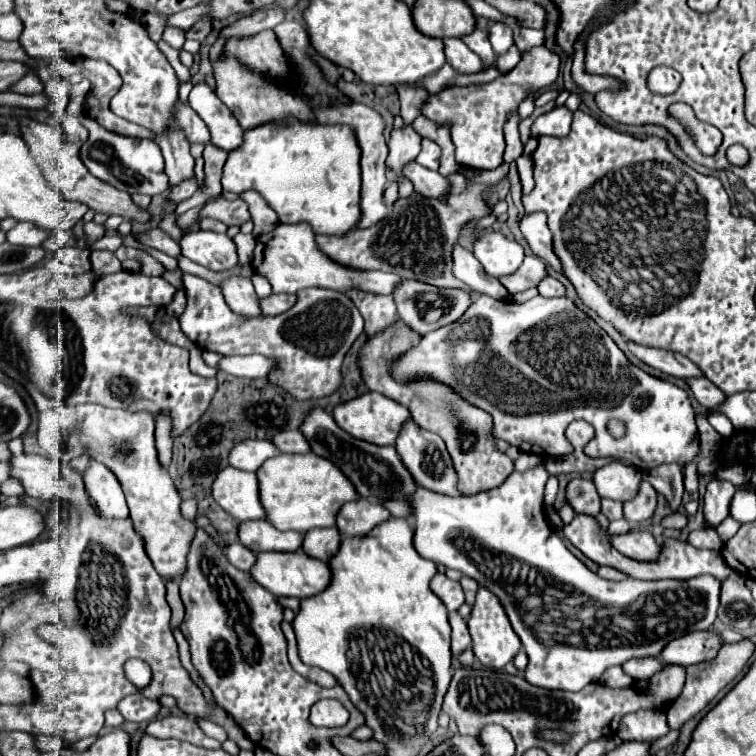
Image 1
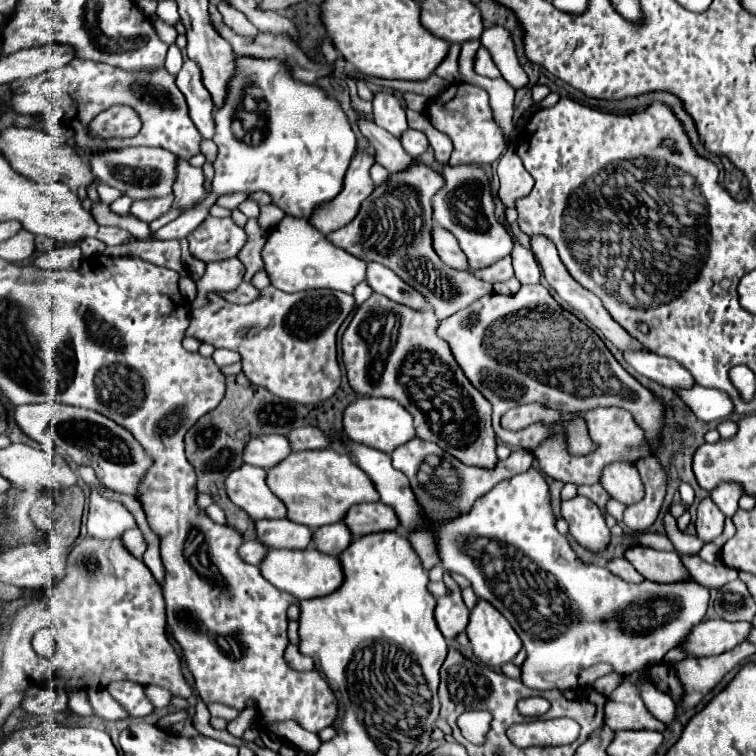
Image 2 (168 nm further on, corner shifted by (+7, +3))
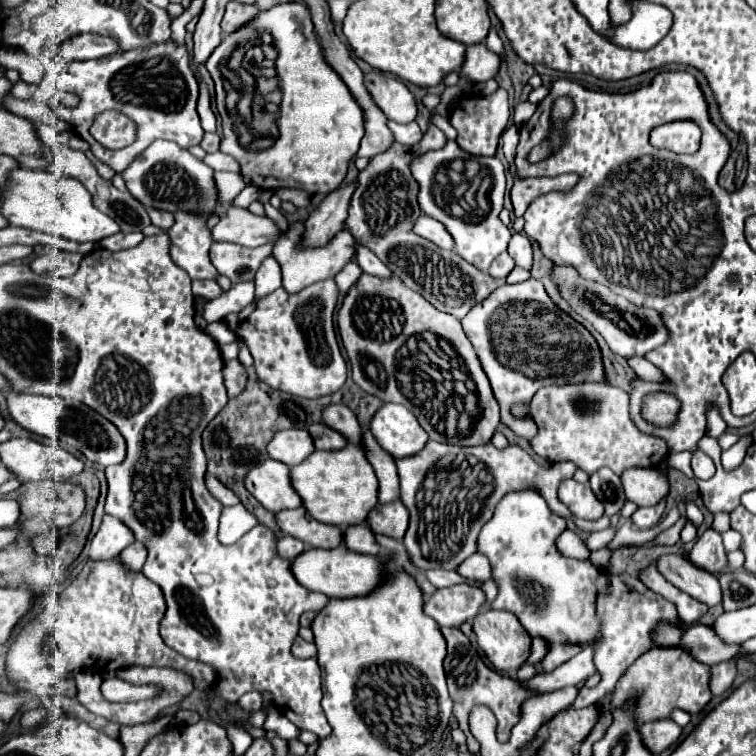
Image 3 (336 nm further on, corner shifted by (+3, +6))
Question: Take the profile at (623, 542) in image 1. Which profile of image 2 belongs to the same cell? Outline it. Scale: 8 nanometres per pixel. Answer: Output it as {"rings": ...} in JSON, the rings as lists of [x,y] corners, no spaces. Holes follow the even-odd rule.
{"rings":[[[637,546],[627,550],[627,560],[647,580],[653,580],[659,584],[675,584],[675,582],[691,580],[691,574],[683,566],[677,552],[661,552],[661,550]]]}

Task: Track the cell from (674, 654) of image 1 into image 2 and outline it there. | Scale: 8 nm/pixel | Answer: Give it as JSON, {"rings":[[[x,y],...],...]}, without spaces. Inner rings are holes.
{"rings":[[[707,620],[701,622],[681,646],[689,656],[713,656],[733,650],[737,644],[745,642],[753,630],[751,622],[727,622],[727,620]]]}

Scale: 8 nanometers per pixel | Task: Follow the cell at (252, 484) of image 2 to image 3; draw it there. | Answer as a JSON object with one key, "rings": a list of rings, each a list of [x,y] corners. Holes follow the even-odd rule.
{"rings":[[[267,459],[245,475],[245,489],[271,513],[301,507],[299,495],[289,483],[289,467]]]}

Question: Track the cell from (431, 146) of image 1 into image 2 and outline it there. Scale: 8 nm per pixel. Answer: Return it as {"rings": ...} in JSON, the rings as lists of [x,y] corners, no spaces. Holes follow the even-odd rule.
{"rings":[[[411,128],[405,130],[399,140],[401,140],[405,152],[409,152],[409,156],[413,156],[413,158],[421,156],[421,154],[427,150],[427,146],[429,146],[429,142],[427,142],[427,138],[423,136],[423,132],[411,130]]]}

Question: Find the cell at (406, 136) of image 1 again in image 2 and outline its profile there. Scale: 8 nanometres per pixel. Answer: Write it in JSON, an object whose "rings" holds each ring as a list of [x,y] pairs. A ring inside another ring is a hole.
{"rings":[[[377,92],[373,94],[373,118],[375,122],[391,132],[393,136],[401,136],[401,132],[407,130],[407,118],[405,118],[405,108],[401,100],[391,94],[391,92]]]}

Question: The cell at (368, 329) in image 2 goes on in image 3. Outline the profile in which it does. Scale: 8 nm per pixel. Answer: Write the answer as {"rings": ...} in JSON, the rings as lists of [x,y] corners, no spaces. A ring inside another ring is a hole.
{"rings":[[[363,273],[357,285],[345,295],[339,309],[339,333],[353,367],[353,381],[365,393],[371,393],[381,401],[401,403],[411,409],[429,439],[459,447],[477,447],[491,441],[499,427],[499,405],[459,319],[437,311],[427,299],[405,287],[397,277],[381,281],[379,277]]]}

